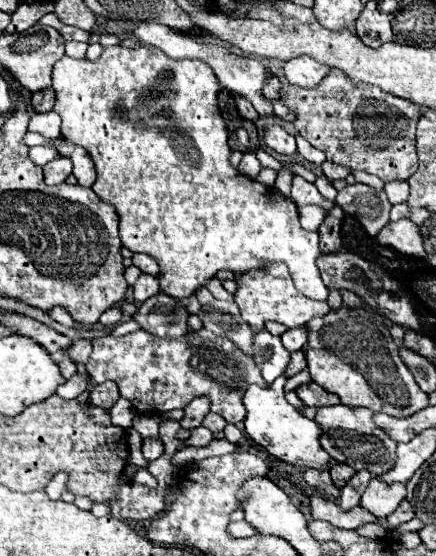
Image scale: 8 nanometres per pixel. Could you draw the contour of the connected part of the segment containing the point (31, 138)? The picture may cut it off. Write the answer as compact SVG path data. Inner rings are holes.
M26 132L26 136L24 136L24 144L28 144L28 146L52 146L52 148L56 148L56 144L54 144L54 140L48 140L48 138L44 138L42 134L36 134L36 132Z

